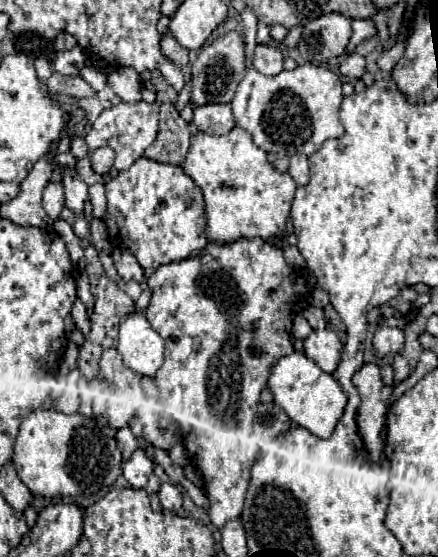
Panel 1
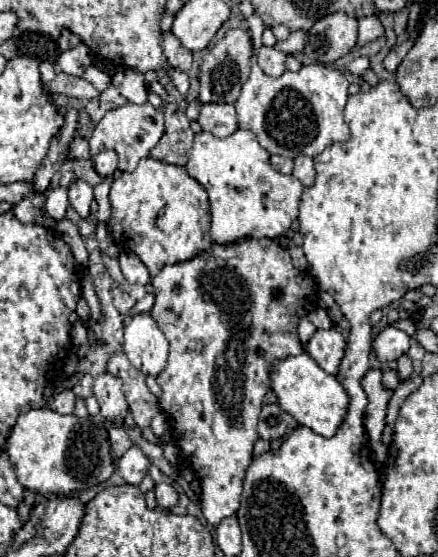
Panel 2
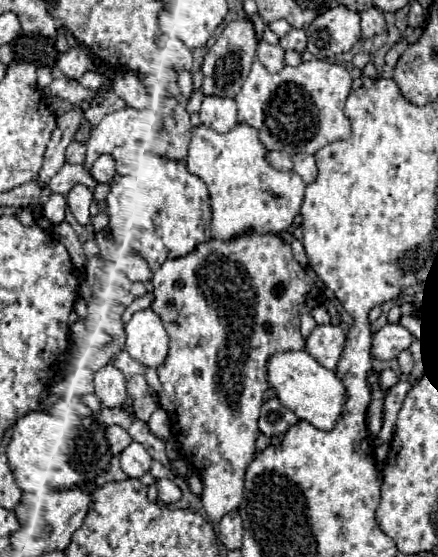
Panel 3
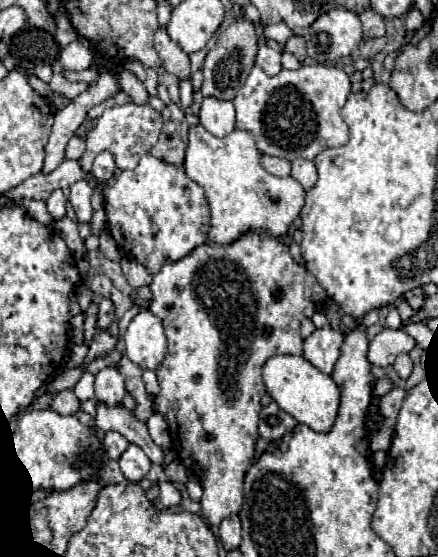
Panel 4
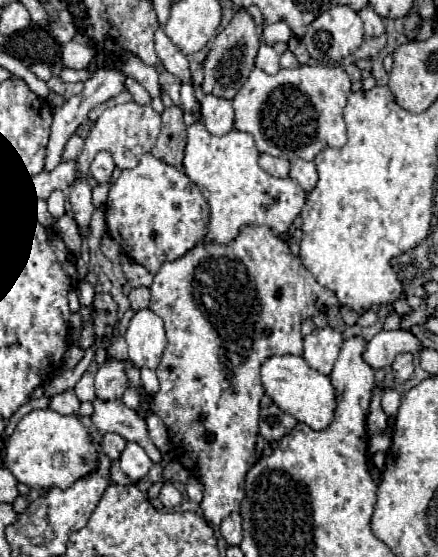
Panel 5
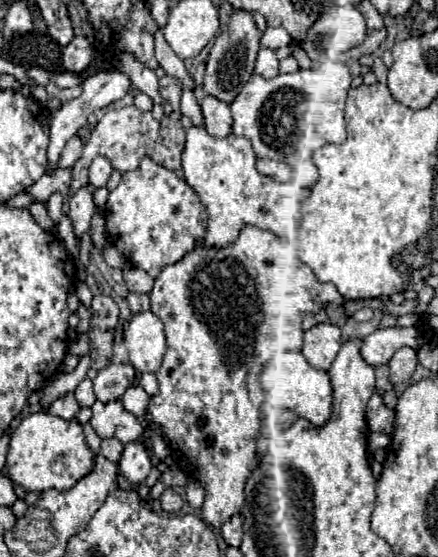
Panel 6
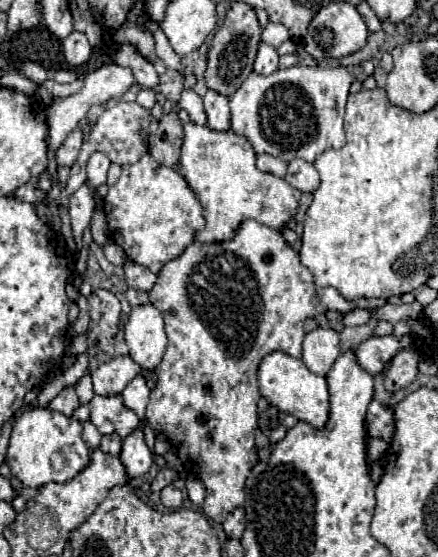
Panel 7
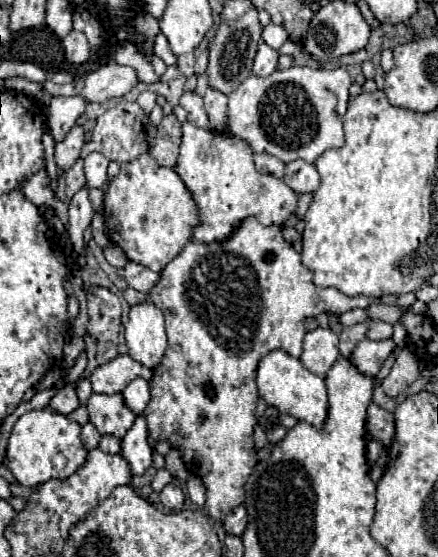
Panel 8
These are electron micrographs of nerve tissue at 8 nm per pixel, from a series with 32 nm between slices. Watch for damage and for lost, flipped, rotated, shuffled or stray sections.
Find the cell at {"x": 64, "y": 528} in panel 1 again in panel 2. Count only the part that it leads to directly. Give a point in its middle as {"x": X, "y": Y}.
{"x": 53, "y": 526}

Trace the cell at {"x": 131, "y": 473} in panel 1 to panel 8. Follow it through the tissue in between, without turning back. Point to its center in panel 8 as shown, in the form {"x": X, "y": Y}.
{"x": 134, "y": 448}

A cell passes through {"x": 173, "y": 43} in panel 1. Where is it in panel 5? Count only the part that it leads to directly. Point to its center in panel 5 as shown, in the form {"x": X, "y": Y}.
{"x": 176, "y": 62}

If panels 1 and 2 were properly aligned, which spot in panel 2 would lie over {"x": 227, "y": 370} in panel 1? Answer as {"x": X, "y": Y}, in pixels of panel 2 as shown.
{"x": 232, "y": 371}

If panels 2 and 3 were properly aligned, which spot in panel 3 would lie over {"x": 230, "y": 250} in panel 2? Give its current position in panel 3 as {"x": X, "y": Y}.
{"x": 231, "y": 246}

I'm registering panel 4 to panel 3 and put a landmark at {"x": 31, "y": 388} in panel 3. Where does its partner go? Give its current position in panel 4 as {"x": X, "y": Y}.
{"x": 32, "y": 384}

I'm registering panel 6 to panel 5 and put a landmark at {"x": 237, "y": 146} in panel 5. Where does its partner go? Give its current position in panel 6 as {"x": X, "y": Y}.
{"x": 237, "y": 150}

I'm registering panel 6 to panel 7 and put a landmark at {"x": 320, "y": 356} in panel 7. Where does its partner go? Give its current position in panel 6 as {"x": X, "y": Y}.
{"x": 320, "y": 352}

